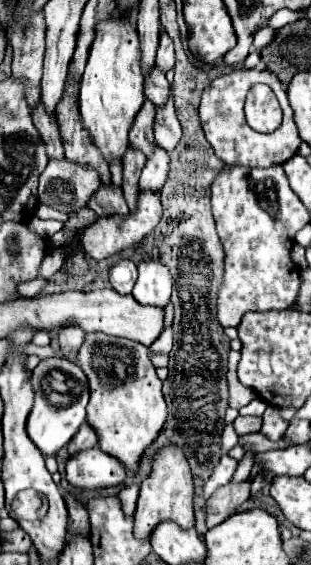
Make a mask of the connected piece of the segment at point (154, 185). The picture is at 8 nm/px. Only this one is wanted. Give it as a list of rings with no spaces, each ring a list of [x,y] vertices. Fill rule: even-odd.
[[[156,147],[154,155],[146,161],[146,167],[142,169],[140,189],[142,191],[160,193],[162,191],[162,185],[166,183],[168,169],[170,169],[170,157],[168,157],[168,153],[162,151],[160,147]]]

